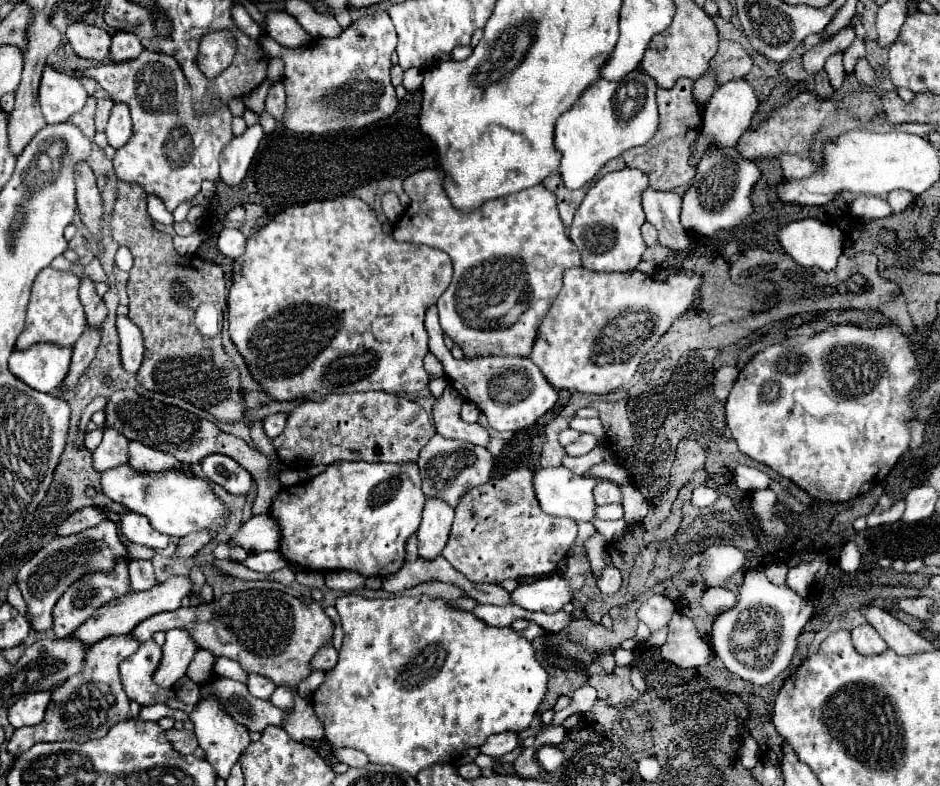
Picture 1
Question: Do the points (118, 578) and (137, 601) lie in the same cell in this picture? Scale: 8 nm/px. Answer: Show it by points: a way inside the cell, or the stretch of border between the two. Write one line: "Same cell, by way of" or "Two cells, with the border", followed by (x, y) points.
Two cells, with the border (70, 637), (80, 624), (89, 620), (98, 611), (98, 608), (109, 604), (114, 598), (119, 598), (133, 592)

